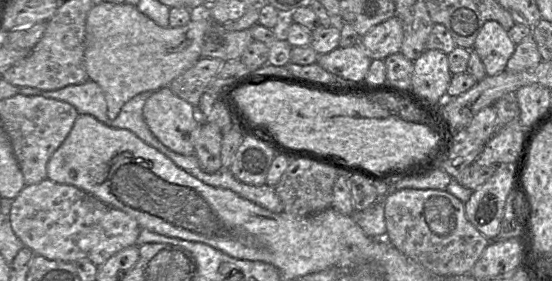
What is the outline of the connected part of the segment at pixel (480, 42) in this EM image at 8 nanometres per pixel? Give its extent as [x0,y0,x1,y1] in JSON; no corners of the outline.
[472,21,515,76]

